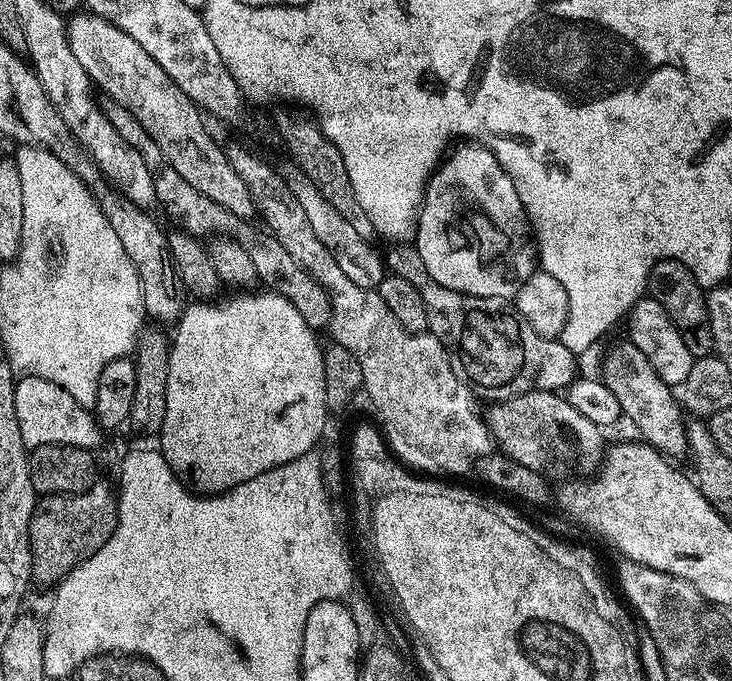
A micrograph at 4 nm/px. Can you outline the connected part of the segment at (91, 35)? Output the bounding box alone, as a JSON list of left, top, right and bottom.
[66,10,257,221]

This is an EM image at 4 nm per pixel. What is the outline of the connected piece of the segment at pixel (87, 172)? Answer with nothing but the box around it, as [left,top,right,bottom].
[78,158,186,322]

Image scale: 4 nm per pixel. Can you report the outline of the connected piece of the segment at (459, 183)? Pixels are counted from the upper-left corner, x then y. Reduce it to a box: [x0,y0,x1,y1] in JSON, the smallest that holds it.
[414,142,538,300]

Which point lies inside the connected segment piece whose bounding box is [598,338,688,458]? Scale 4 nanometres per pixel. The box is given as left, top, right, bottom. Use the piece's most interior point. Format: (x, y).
(649, 404)

